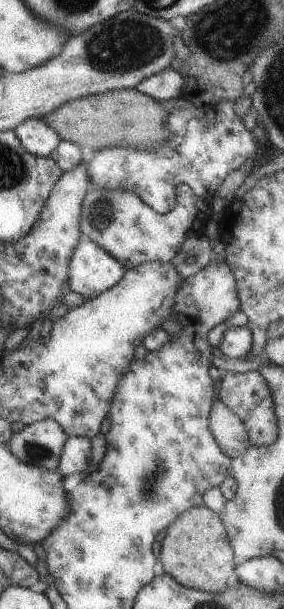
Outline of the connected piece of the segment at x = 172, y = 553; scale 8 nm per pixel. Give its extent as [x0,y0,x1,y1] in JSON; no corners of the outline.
[158,505,237,593]

